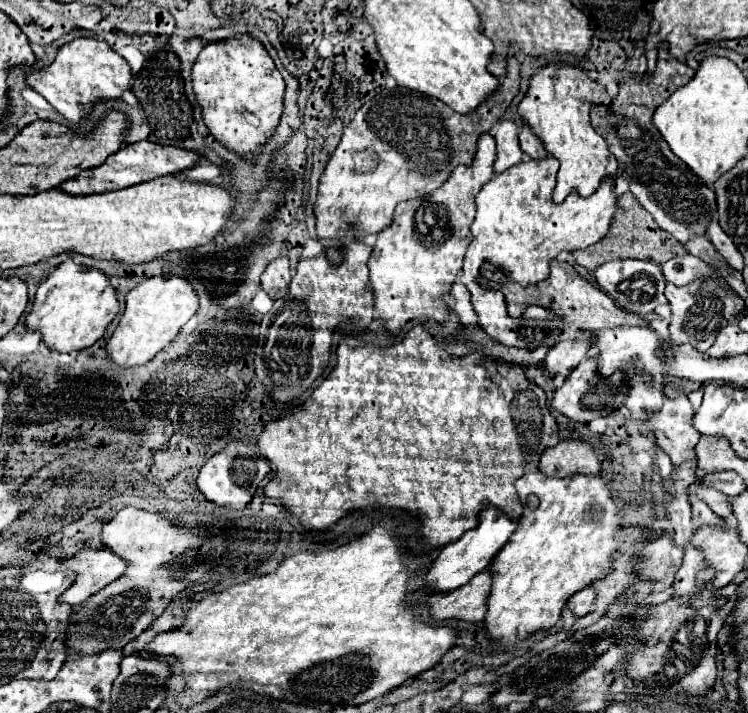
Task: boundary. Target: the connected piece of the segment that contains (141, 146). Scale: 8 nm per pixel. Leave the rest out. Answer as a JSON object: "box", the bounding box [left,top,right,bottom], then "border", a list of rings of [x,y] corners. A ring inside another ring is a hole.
{"box":[58,142,200,196],"border":[[[134,142],[130,146],[120,148],[116,154],[108,156],[108,160],[102,166],[96,168],[88,168],[84,172],[80,172],[76,178],[70,178],[66,182],[62,182],[58,188],[70,196],[86,196],[86,194],[102,194],[102,192],[110,192],[110,190],[122,190],[134,184],[142,184],[146,180],[158,178],[158,176],[166,176],[166,174],[176,174],[180,170],[192,168],[200,162],[200,156],[190,152],[190,150],[182,150],[182,148],[174,148],[174,146],[160,146],[154,142]]]}

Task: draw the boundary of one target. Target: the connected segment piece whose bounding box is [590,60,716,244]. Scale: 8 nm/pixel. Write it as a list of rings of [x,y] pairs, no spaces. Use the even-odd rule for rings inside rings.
[[[680,60],[660,62],[652,74],[640,76],[638,82],[622,82],[616,100],[610,106],[592,106],[590,118],[594,130],[604,136],[610,152],[618,160],[620,176],[630,184],[630,192],[646,208],[654,222],[672,234],[678,242],[686,244],[690,236],[702,236],[704,228],[716,212],[714,190],[700,184],[696,174],[672,154],[660,132],[652,124],[654,110],[668,100],[678,86],[684,86],[694,76],[692,68]]]

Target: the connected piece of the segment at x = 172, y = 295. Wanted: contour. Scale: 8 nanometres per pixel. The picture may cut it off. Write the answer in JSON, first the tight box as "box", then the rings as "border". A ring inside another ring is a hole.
{"box":[106,276,198,368],"border":[[[154,276],[144,280],[140,286],[126,294],[124,314],[106,344],[110,360],[118,368],[134,368],[146,364],[174,340],[178,330],[196,314],[196,310],[198,300],[196,294],[192,294],[188,280],[180,280],[180,276]]]}

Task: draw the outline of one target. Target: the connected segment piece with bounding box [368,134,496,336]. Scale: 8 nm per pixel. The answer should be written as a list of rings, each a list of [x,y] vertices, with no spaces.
[[[484,134],[478,140],[478,150],[476,150],[472,166],[458,166],[452,172],[450,180],[446,180],[432,194],[424,198],[400,202],[396,206],[392,226],[378,234],[376,246],[368,260],[368,268],[370,268],[370,282],[372,282],[372,292],[374,292],[374,308],[378,312],[376,318],[384,324],[384,330],[390,332],[392,336],[398,336],[402,326],[412,320],[418,324],[426,324],[434,320],[442,326],[448,322],[456,322],[456,316],[452,316],[452,308],[444,302],[444,294],[450,292],[452,284],[456,282],[456,276],[462,270],[462,258],[466,254],[468,244],[472,242],[470,224],[476,212],[474,198],[480,192],[480,188],[492,180],[494,160],[496,160],[496,142],[490,134]]]

